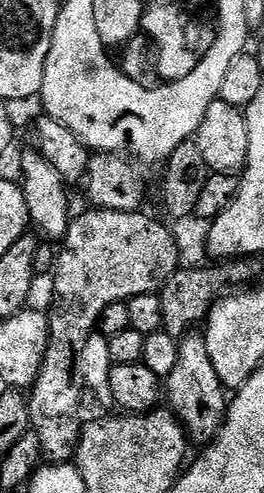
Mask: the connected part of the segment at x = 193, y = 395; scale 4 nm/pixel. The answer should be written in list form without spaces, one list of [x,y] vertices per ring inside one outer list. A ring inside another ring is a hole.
[[[192,332],[179,339],[177,368],[165,379],[165,402],[187,432],[188,439],[199,448],[206,448],[218,436],[227,419],[229,394],[213,369],[207,339],[202,333]]]

